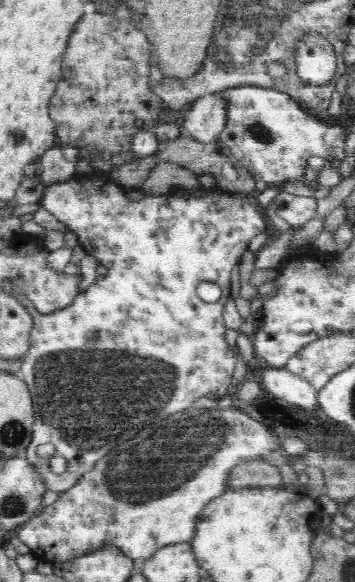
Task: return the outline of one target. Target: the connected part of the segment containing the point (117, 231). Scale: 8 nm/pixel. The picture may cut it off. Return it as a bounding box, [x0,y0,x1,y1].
[17,173,267,493]

